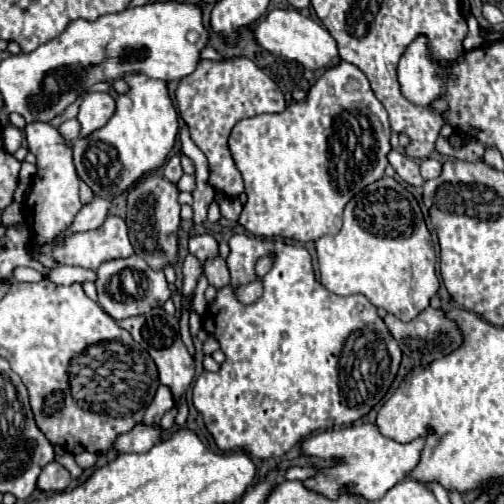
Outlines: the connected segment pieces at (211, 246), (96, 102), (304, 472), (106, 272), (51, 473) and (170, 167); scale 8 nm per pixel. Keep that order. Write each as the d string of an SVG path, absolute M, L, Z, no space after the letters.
M197 235L189 239L189 253L195 255L201 265L205 265L209 259L219 255L219 243L211 235Z
M87 93L79 105L79 123L81 123L81 135L79 137L87 137L89 133L101 129L101 125L105 125L115 113L115 99L111 97L111 93Z
M287 467L285 469L285 479L305 479L311 477L315 471L311 467Z
M137 255L127 257L127 259L105 261L97 267L95 273L97 273L97 279L95 279L97 303L115 321L121 321L121 319L127 319L127 317L133 317L133 315L145 315L151 309L161 307L171 297L163 271L153 271Z
M49 463L39 479L37 479L37 487L41 491L47 491L47 493L57 493L57 491L63 491L67 485L71 483L71 477L69 477L69 471L59 465L59 463Z
M171 157L171 159L167 161L167 165L165 165L165 177L167 177L173 185L177 185L177 181L179 181L181 175L183 175L179 161L181 161L181 157Z

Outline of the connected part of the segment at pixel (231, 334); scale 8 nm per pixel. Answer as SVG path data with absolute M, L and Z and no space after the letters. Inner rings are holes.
M233 235L229 241L231 253L227 257L227 267L231 271L231 285L223 287L217 291L217 299L207 307L205 319L203 319L203 327L205 331L209 331L211 335L217 337L221 351L225 353L225 363L221 365L221 369L217 373L201 373L193 385L193 405L195 409L203 415L203 421L209 429L209 433L213 435L217 447L225 453L231 451L245 451L251 453L253 457L259 459L269 459L269 457L281 457L285 455L295 443L299 443L301 439L309 437L313 431L323 431L323 429L331 429L331 427L343 427L343 425L351 425L355 421L359 421L361 417L365 417L389 391L397 371L399 371L399 363L401 363L401 349L397 345L397 341L393 339L393 335L389 333L387 325L383 323L383 319L377 315L377 309L363 297L363 295L349 295L349 297L341 297L335 295L331 291L327 291L313 273L313 265L311 265L311 255L307 253L305 247L301 245L293 245L293 243L285 243L281 239L259 239L259 237L251 237L251 235ZM261 257L273 257L273 267L271 271L263 277L263 295L259 301L245 305L235 297L235 289L241 285L247 285L251 281L255 281L255 263Z

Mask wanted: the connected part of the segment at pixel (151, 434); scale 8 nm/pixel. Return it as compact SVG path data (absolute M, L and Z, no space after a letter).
M137 423L129 433L117 437L115 449L119 453L143 453L161 441L159 425Z

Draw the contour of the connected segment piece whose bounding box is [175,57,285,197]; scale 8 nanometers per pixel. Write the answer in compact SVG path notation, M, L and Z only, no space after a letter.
M235 57L227 61L201 59L197 69L179 81L175 89L175 101L183 121L189 125L191 139L209 161L209 183L223 195L237 197L243 191L243 179L227 145L229 133L233 125L245 117L283 111L285 99L281 89L247 57Z

